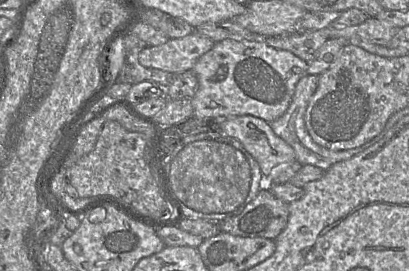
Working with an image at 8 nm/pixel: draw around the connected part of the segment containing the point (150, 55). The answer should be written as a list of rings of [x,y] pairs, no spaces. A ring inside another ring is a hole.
[[[192,32],[182,38],[169,39],[158,46],[146,46],[139,53],[138,61],[146,68],[179,74],[193,69],[199,57],[214,44],[210,38]]]

